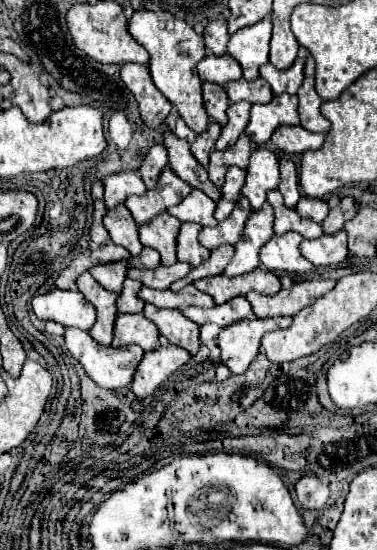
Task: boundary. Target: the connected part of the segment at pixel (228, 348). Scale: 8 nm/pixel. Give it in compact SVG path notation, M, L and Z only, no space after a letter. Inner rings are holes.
M274 316L274 318L254 318L254 320L238 320L220 330L216 344L220 348L220 362L230 368L232 374L244 374L250 362L258 356L260 340L266 332L286 328L290 324L290 316Z

